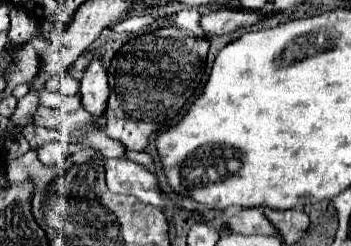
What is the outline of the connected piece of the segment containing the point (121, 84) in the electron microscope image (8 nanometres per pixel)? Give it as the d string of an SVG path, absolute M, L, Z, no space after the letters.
M157 28L149 30L143 36L129 40L113 58L109 66L109 86L111 96L105 112L105 128L99 128L109 138L121 140L129 150L145 150L149 138L163 128L175 126L185 114L187 108L197 100L197 96L205 88L205 60L207 60L209 40L207 38L193 38L179 28Z

